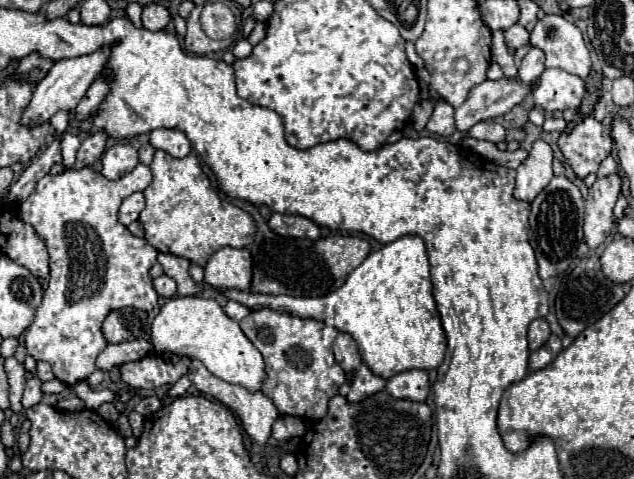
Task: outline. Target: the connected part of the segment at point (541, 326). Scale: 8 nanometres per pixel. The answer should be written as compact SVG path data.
M544 318L540 320L534 320L530 326L528 326L528 346L530 346L530 352L538 350L542 344L546 344L550 336L550 328L548 328L548 322Z

